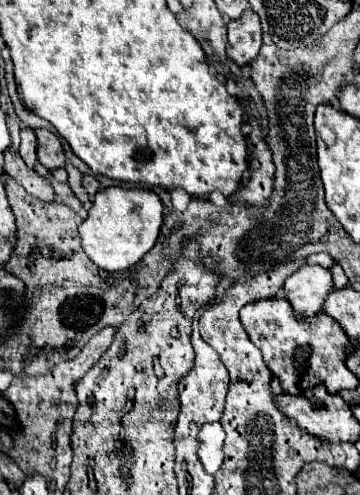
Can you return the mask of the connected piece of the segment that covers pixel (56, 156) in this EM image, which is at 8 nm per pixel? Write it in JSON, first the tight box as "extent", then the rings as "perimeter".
{"extent":[36,130,64,170],"perimeter":[[[36,130],[36,138],[38,138],[38,160],[42,166],[56,170],[60,166],[64,166],[64,150],[62,144],[58,140],[56,134],[52,134],[50,130]]]}

